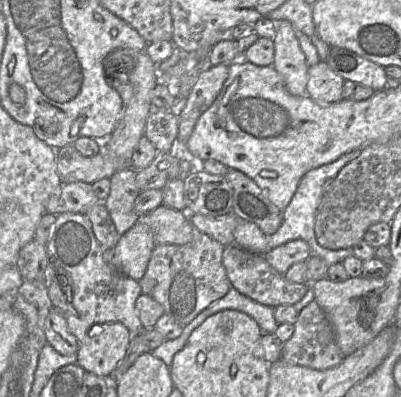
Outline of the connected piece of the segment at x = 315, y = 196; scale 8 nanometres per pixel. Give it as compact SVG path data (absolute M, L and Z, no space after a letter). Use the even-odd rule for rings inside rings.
M355 149L340 156L334 162L322 165L318 168L308 171L300 180L295 194L293 195L290 203L283 211L283 222L280 228L273 235L268 236L269 249L273 249L289 241L301 239L308 243L311 249L311 256L318 256L325 261L327 266L335 263L342 263L347 257L354 255L352 248L344 248L339 250L332 250L322 247L315 236L315 216L317 208L323 197L323 184L326 179L334 178L339 171L357 158L363 149Z

